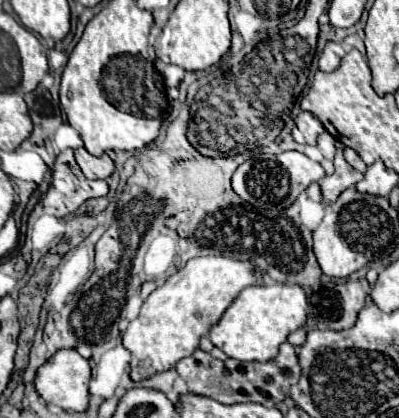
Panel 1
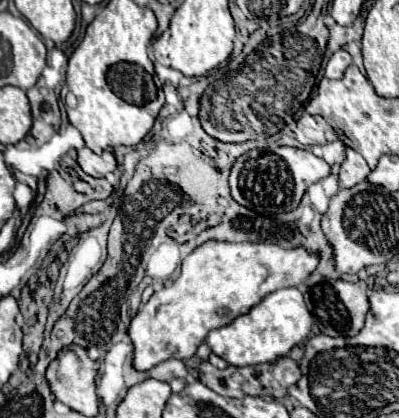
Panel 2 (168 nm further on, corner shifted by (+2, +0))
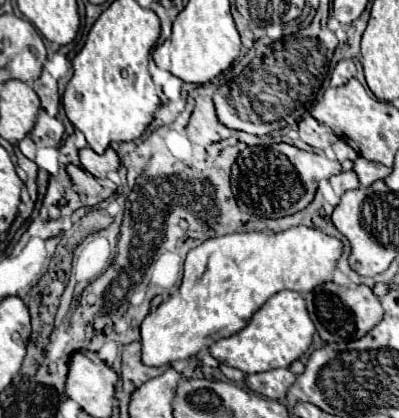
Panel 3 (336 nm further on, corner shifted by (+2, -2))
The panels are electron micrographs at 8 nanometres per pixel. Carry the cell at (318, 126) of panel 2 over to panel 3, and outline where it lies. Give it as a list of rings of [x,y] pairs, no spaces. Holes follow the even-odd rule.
[[[309,114],[298,123],[298,133],[302,141],[321,150],[328,149],[338,140],[327,125],[318,122]]]

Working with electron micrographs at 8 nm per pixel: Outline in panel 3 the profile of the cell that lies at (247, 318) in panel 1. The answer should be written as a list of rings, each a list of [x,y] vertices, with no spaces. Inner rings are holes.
[[[281,290],[253,314],[253,318],[247,322],[243,330],[235,332],[233,336],[217,340],[209,348],[209,352],[221,364],[239,368],[245,374],[267,372],[273,368],[287,368],[293,360],[301,358],[311,346],[313,332],[315,324],[307,314],[305,300],[301,298],[301,294],[293,290]]]

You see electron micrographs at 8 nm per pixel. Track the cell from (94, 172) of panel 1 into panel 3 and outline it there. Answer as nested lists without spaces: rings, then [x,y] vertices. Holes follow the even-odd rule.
[[[91,148],[79,150],[79,160],[87,172],[95,178],[105,178],[109,172],[119,168],[119,158],[113,148],[107,148],[105,154],[95,154]]]

